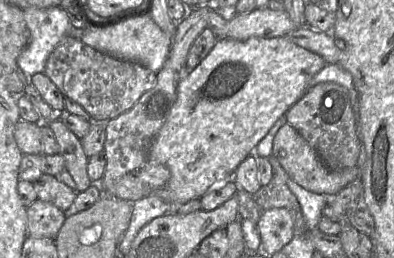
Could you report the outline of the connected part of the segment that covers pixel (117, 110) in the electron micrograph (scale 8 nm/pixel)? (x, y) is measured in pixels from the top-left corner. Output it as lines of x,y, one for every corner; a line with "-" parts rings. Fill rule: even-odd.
68,35
50,54
44,74
57,86
63,95
80,104
90,115
92,122
106,123
130,110
141,96
152,89
157,80
154,73
144,65
115,58
85,45
77,35

